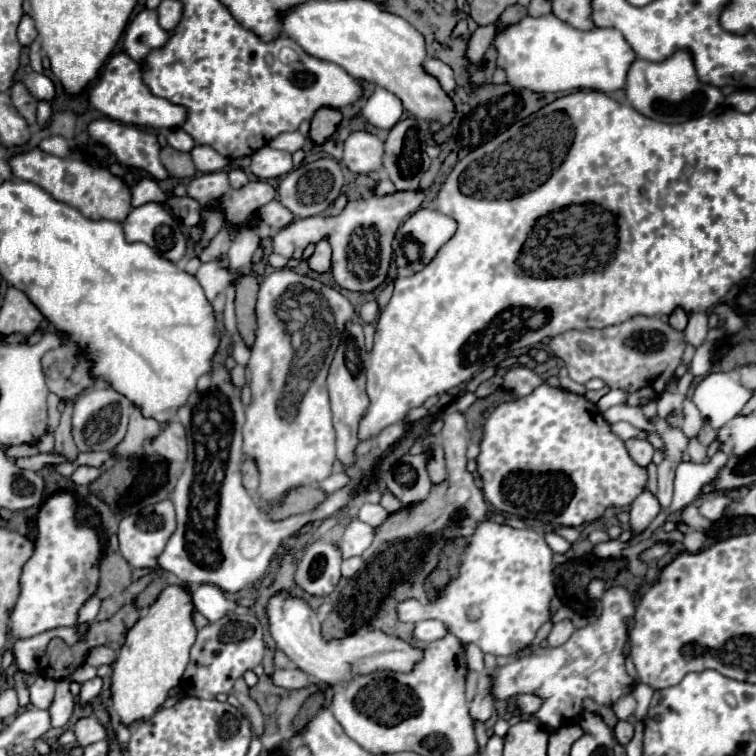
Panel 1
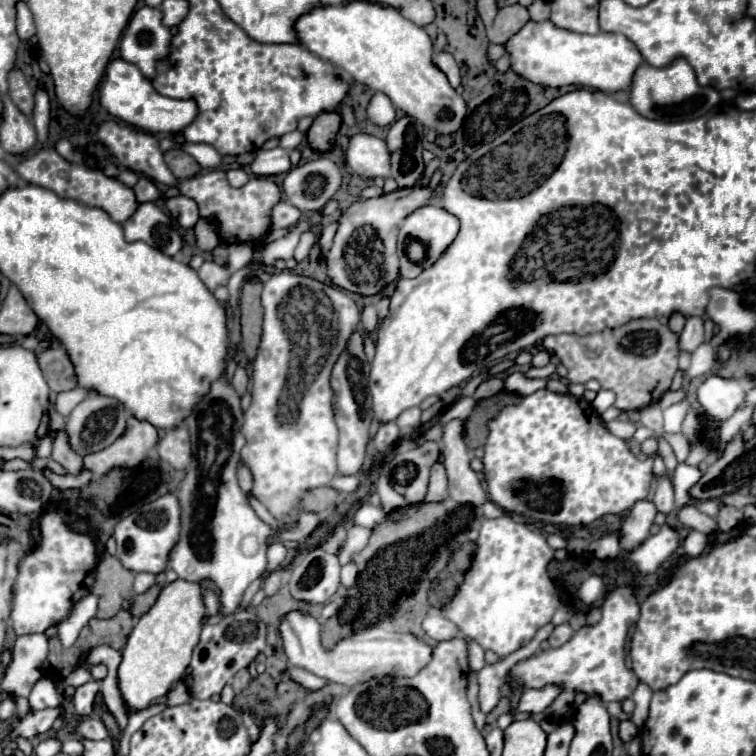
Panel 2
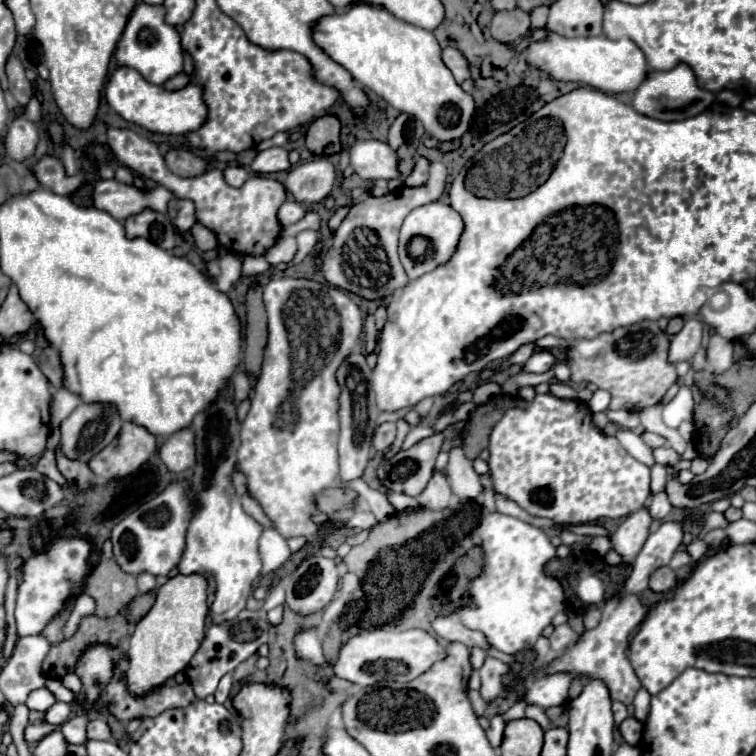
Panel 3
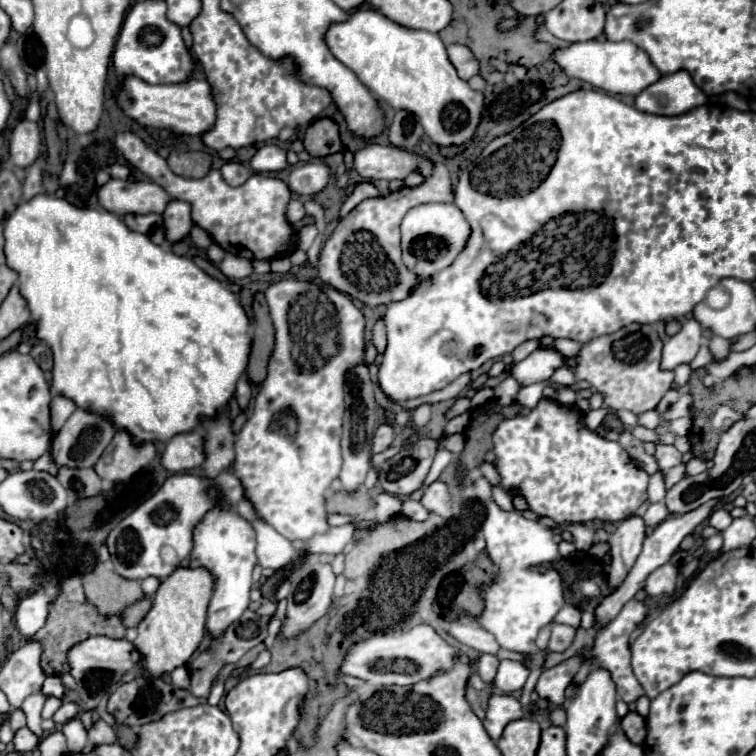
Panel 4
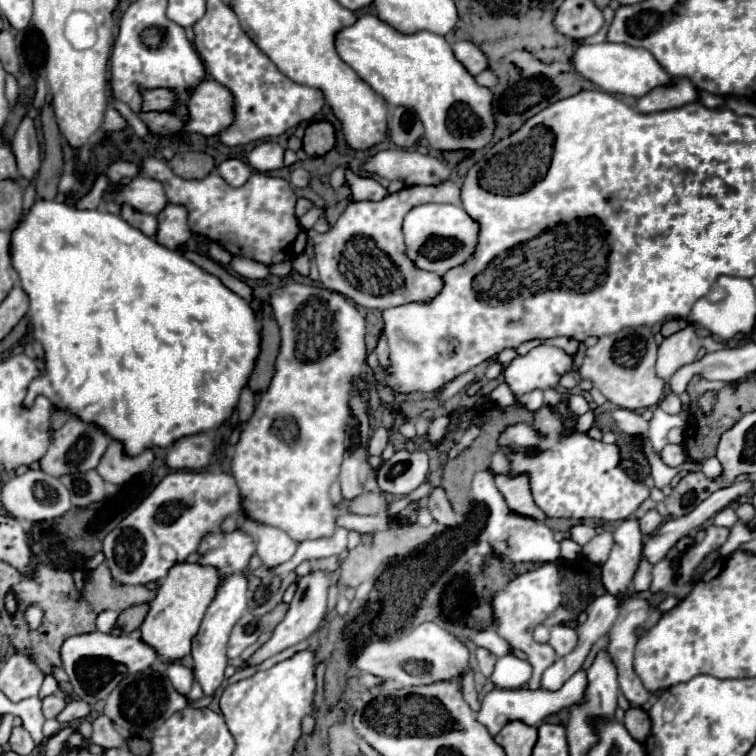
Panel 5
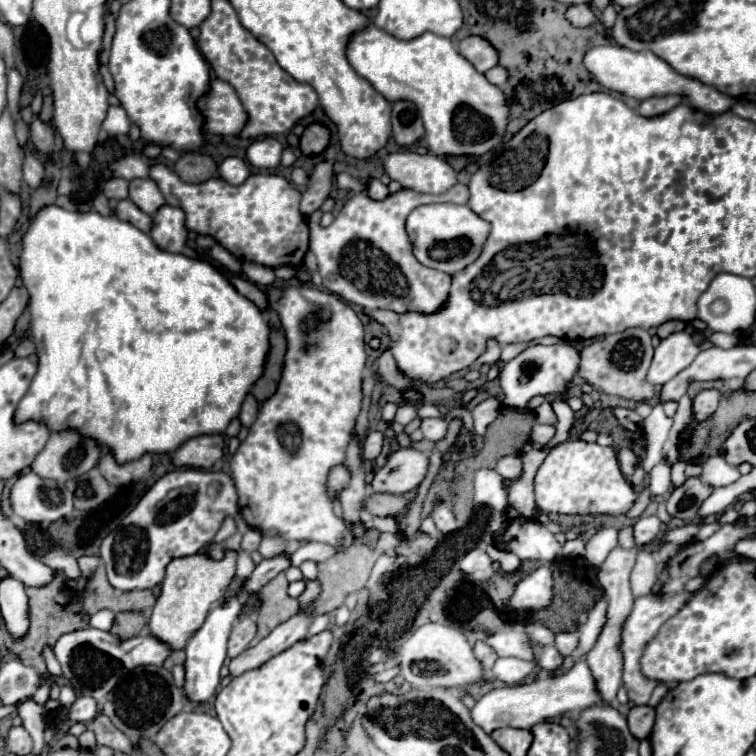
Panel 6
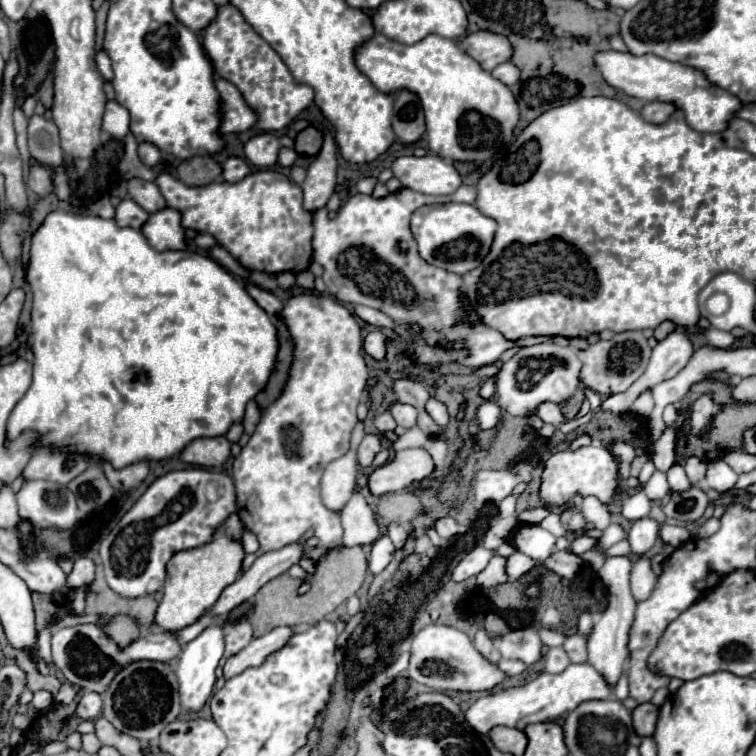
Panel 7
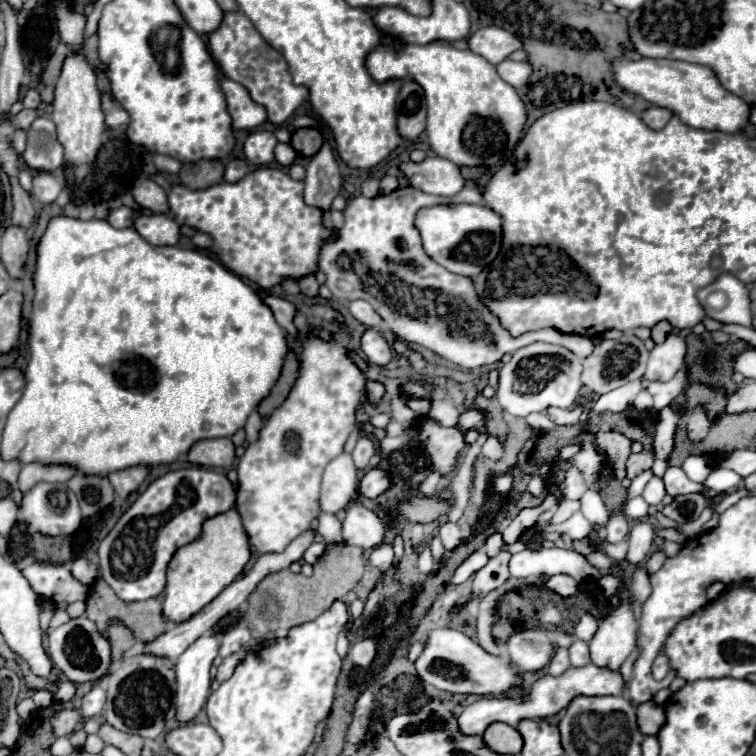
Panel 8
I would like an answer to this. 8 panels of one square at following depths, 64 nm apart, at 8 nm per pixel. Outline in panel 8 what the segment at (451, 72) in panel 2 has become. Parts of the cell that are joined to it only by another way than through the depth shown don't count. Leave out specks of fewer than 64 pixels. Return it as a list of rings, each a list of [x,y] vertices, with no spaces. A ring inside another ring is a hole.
[[[486,26],[476,30],[468,38],[468,48],[480,56],[484,56],[488,62],[498,64],[506,60],[512,52],[522,48],[522,40],[518,40],[514,34],[510,34],[504,28],[498,26]]]

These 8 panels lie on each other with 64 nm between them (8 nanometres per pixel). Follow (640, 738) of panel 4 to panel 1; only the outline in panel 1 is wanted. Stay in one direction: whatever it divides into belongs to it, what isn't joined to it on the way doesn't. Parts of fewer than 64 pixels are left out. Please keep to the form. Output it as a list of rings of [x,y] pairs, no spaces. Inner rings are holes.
[[[620,720],[620,722],[616,724],[616,728],[614,728],[614,736],[616,736],[616,740],[618,740],[622,746],[626,746],[626,744],[632,740],[632,736],[634,736],[634,726],[632,726],[630,722],[626,722],[626,720]]]

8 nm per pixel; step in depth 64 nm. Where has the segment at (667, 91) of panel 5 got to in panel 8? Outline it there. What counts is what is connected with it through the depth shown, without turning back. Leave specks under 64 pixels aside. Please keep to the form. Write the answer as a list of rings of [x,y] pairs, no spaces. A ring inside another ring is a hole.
[[[652,106],[642,114],[642,122],[652,130],[662,130],[670,118],[672,118],[672,112],[666,108],[658,108],[658,106]]]

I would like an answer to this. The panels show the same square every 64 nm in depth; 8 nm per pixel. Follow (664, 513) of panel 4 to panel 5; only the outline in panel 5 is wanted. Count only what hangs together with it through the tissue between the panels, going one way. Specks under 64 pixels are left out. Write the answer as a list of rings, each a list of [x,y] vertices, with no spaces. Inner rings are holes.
[[[650,510],[646,516],[642,516],[640,520],[640,532],[642,532],[642,536],[652,536],[658,528],[660,528],[660,524],[662,524],[662,516],[656,512],[656,510]]]

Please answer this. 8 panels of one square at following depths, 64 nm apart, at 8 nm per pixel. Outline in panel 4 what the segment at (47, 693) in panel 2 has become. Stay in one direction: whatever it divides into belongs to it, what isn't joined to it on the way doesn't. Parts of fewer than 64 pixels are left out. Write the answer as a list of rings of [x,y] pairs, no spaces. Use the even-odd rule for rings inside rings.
[[[38,692],[38,694],[28,696],[28,698],[22,702],[22,706],[20,706],[20,710],[22,710],[24,716],[26,716],[26,726],[28,726],[38,738],[42,738],[42,734],[44,734],[44,730],[42,730],[42,726],[40,726],[40,722],[42,722],[40,712],[42,712],[44,702],[46,702],[46,696],[44,696],[42,692]]]

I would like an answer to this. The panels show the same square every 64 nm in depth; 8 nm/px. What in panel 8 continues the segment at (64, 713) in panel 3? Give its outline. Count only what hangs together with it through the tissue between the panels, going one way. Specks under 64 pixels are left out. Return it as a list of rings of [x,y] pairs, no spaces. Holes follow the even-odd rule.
[[[94,686],[82,700],[82,714],[84,718],[92,718],[92,716],[98,716],[100,710],[104,708],[104,702],[106,702],[106,692],[102,686]]]

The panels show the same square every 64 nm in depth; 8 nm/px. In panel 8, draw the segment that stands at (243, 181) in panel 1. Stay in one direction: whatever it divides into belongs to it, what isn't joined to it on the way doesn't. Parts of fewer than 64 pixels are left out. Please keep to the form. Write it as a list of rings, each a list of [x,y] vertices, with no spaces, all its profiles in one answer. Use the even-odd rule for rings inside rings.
[[[238,158],[236,160],[230,160],[228,166],[226,166],[224,180],[226,182],[238,182],[246,172],[248,172],[248,164],[244,160],[238,160]]]

